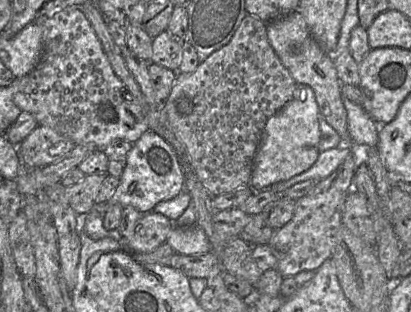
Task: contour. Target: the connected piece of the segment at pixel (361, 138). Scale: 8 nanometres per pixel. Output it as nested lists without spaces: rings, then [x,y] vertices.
[[[343,95],[342,99],[347,112],[350,142],[353,142],[354,146],[376,147],[378,143],[376,122],[361,106],[351,102]]]

